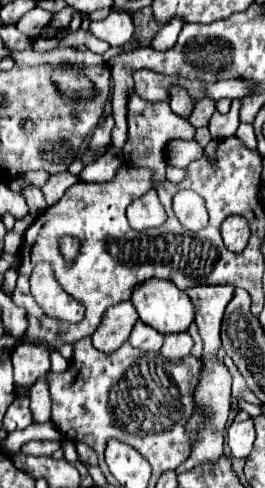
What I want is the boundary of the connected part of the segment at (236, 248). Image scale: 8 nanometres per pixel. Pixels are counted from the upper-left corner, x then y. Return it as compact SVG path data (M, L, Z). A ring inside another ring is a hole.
M227 216L221 222L221 236L223 242L227 246L227 250L231 252L241 252L249 240L249 222L243 216Z

